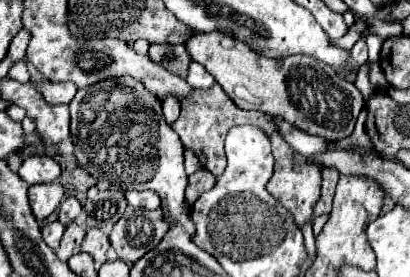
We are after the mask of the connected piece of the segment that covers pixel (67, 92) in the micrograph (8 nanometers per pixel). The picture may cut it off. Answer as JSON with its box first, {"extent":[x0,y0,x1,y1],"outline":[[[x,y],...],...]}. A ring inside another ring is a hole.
{"extent":[34,81,76,103],"outline":[[[42,81],[42,83],[34,83],[36,89],[40,89],[40,93],[44,95],[44,99],[48,103],[70,103],[72,97],[76,95],[76,85],[72,83],[50,83],[50,81]]]}

